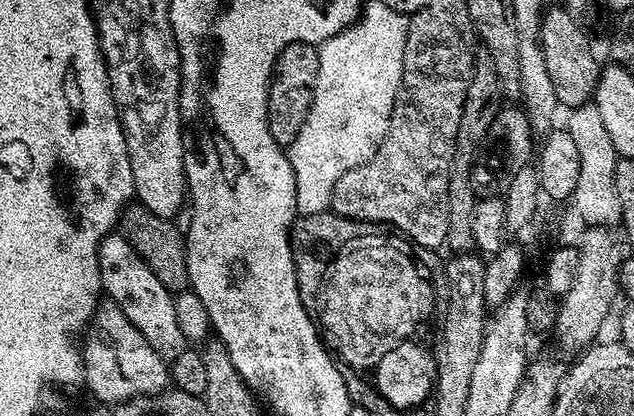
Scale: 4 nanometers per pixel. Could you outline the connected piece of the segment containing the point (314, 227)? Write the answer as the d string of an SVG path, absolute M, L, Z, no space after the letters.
M322 210L319 214L299 214L291 224L291 251L295 261L299 295L303 307L315 319L323 345L331 353L331 359L338 369L367 368L359 366L359 362L351 362L351 358L343 358L343 350L335 346L335 338L331 338L331 330L327 330L327 318L323 318L323 314L327 314L327 286L331 286L331 270L335 270L335 262L343 258L343 250L347 250L351 242L359 242L359 238L395 238L395 242L403 242L403 246L408 246L411 242L407 235L399 233L390 225L345 218L331 210Z

